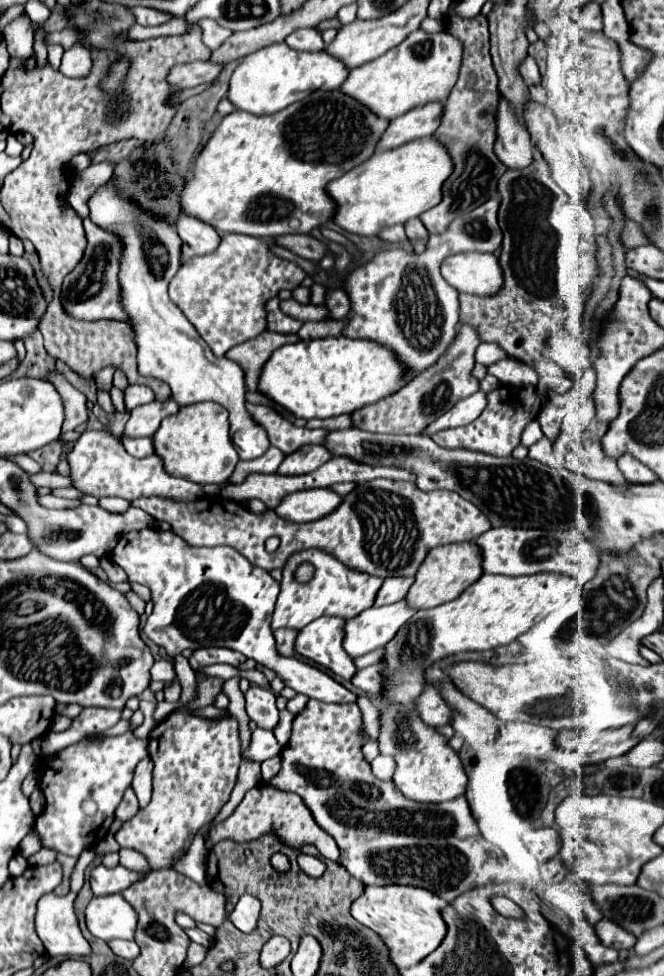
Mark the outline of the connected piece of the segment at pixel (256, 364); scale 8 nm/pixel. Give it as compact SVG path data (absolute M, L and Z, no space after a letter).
M277 333L257 335L255 339L249 339L233 347L233 351L227 353L227 359L239 363L245 369L245 385L249 391L255 391L259 385L261 367L267 363L271 353L281 345L295 341L299 341L299 335L277 335Z

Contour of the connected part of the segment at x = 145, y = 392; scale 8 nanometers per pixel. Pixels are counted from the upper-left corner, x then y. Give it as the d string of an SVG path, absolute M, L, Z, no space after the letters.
M129 385L123 393L125 393L125 407L127 407L127 411L131 411L137 405L145 405L145 403L155 399L153 391L147 385Z

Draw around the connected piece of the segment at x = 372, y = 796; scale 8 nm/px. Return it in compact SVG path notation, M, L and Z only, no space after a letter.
M309 701L305 711L293 721L293 733L289 743L281 751L283 767L269 785L291 791L303 797L305 805L311 809L317 825L327 831L339 845L339 863L365 885L413 885L429 889L447 903L451 903L461 893L487 885L487 883L509 883L513 873L501 849L493 845L493 879L491 879L491 843L481 835L477 821L473 819L467 799L457 797L445 803L417 803L407 799L397 791L395 783L381 781L371 773L371 765L365 761L361 747L365 739L361 735L361 711L355 703L333 705L323 701Z

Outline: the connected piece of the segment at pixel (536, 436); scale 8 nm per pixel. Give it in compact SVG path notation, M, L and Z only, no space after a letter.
M537 417L535 419L531 419L529 421L529 425L525 427L525 431L523 431L523 435L521 435L521 443L525 443L525 447L531 447L535 441L539 441L543 437L543 431L541 431L541 425L539 425L539 421L537 421Z

